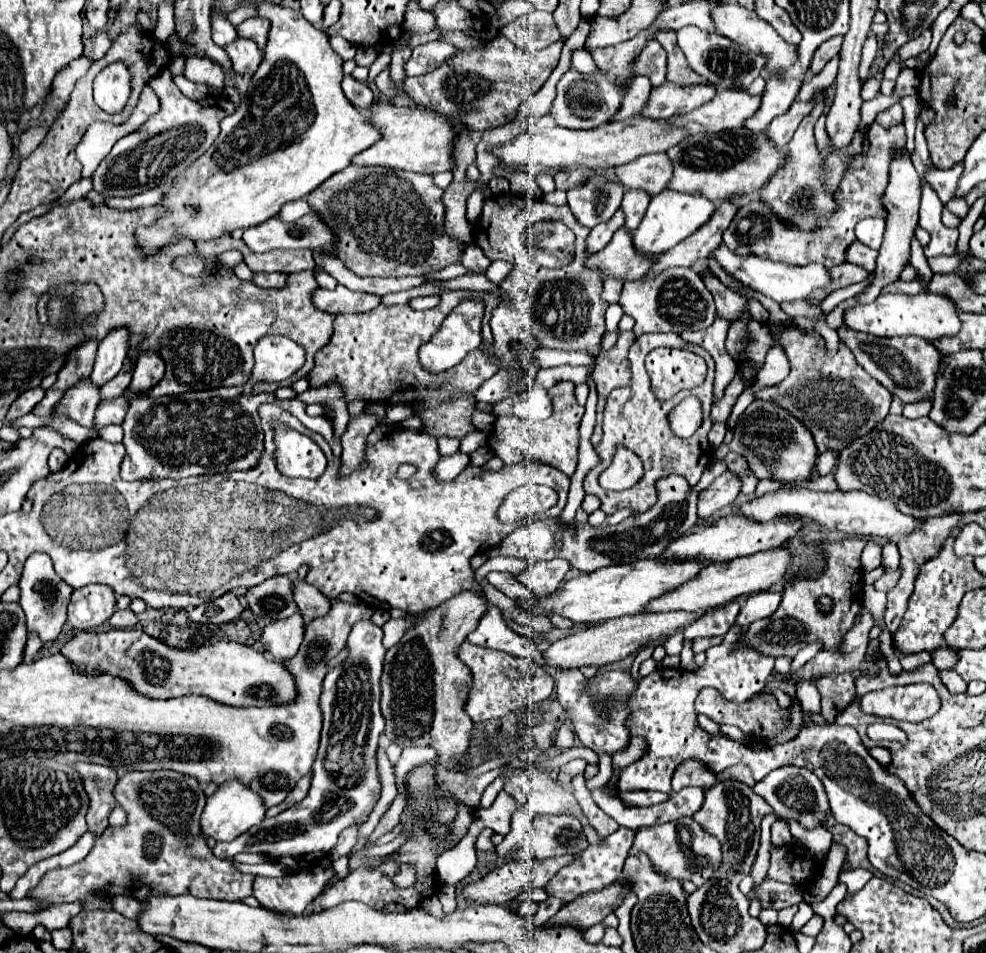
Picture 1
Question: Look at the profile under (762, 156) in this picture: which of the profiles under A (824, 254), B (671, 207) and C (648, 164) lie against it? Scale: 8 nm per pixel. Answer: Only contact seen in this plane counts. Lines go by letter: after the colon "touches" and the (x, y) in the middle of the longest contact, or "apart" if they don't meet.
A: touches (748, 197)
B: touches (692, 193)
C: touches (671, 168)

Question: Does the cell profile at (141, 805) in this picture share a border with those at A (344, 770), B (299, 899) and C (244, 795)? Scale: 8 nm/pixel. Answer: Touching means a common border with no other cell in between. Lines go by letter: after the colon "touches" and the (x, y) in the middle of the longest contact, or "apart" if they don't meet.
A: touches (218, 857)
B: touches (252, 885)
C: touches (199, 820)

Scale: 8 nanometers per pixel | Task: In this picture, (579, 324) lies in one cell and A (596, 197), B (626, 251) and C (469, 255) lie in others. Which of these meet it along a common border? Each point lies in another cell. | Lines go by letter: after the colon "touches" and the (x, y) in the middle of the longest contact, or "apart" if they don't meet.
A: touches (577, 218)
B: touches (593, 267)
C: touches (482, 251)

